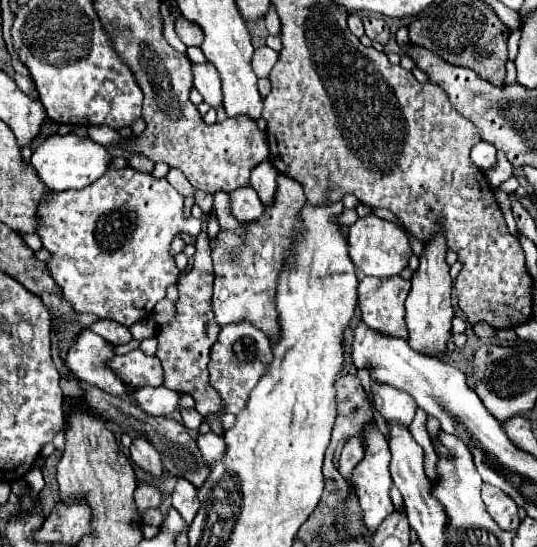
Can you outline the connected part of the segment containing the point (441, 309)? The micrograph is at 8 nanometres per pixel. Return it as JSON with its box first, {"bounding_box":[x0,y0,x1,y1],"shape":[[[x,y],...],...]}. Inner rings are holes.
{"bounding_box":[405,233,453,357],"shape":[[[437,233],[431,241],[425,243],[425,253],[419,259],[419,269],[411,277],[411,291],[405,301],[405,323],[409,331],[409,347],[417,353],[431,355],[431,357],[443,357],[447,353],[447,343],[451,337],[451,319],[453,319],[453,307],[451,307],[451,277],[449,277],[449,265],[445,263],[445,251],[447,245],[443,243],[443,235]]]}

